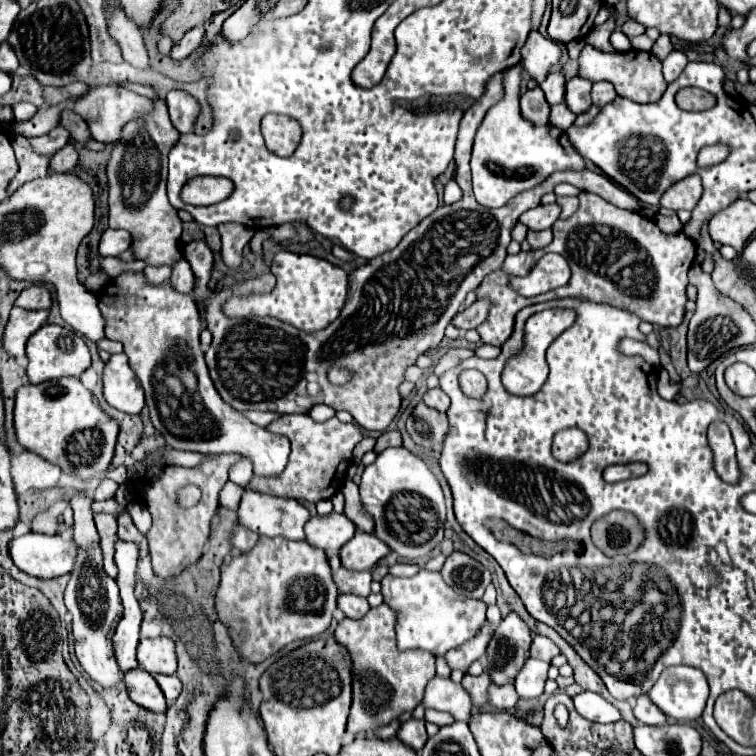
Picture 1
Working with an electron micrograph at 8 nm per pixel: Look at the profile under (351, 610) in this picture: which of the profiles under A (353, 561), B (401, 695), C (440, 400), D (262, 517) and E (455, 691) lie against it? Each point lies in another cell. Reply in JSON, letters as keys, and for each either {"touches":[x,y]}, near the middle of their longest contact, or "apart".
{"A":"apart","B":{"touches":[359,618]},"C":"apart","D":"apart","E":"apart"}

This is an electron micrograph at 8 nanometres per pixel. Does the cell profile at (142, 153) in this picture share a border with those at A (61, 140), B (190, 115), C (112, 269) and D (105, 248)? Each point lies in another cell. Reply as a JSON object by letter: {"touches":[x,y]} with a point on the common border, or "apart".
{"A":"apart","B":{"touches":[169,116]},"C":{"touches":[142,260]},"D":{"touches":[125,231]}}

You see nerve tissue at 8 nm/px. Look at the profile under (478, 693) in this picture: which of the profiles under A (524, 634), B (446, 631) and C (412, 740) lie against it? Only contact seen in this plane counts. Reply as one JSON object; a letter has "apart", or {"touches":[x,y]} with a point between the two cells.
{"A":{"touches":[488,674]},"B":"apart","C":"apart"}

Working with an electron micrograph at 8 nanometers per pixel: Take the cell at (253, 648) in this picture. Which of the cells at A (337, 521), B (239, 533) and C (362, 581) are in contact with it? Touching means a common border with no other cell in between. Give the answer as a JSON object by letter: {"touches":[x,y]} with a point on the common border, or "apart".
{"A":{"touches":[317,547]},"B":{"touches":[249,550]},"C":{"touches":[334,583]}}

